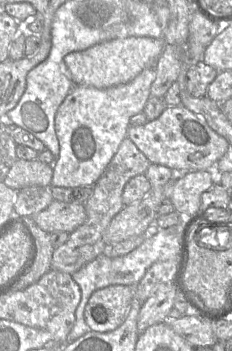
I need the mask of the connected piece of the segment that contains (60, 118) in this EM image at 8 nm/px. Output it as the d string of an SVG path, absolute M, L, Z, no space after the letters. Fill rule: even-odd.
M153 66L145 68L125 84L104 89L84 85L73 86L55 115L55 131L60 153L53 166L50 186L80 187L97 182L120 143L127 137L130 118L143 111L155 76Z

